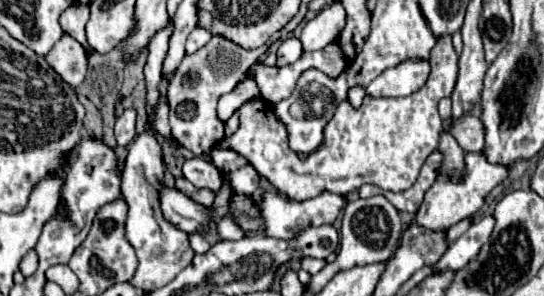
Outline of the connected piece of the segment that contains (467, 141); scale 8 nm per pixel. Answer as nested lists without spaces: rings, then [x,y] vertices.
[[[464,115],[454,127],[450,129],[454,139],[460,143],[464,151],[482,151],[484,149],[484,125],[480,117]]]

